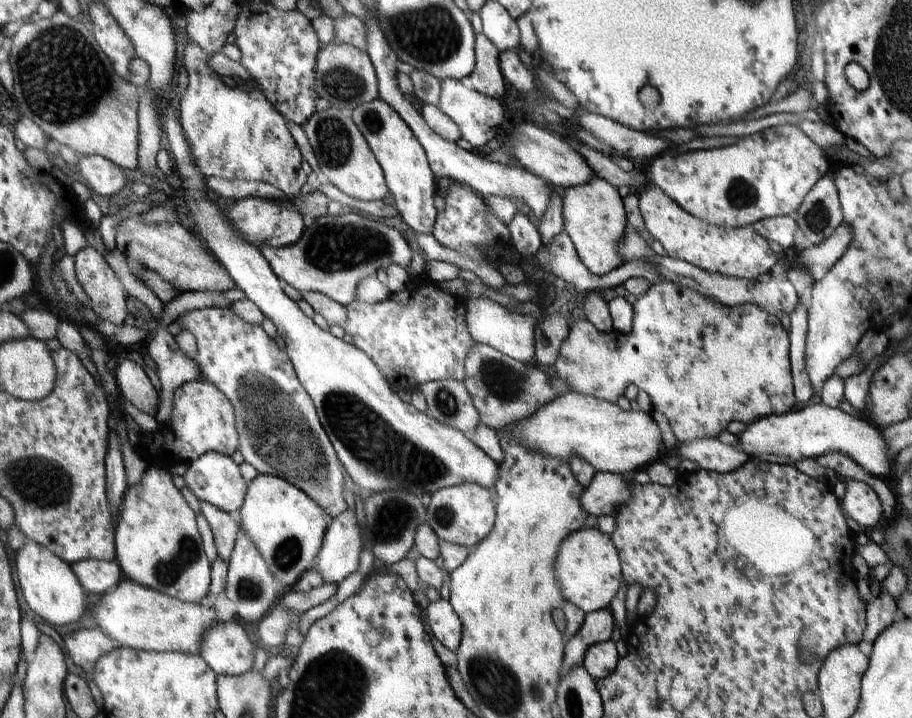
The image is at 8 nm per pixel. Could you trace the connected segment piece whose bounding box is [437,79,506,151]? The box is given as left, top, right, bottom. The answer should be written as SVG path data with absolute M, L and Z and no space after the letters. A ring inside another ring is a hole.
M444 79L441 81L441 93L438 108L447 114L457 125L461 138L471 144L475 151L482 148L486 142L498 136L500 128L504 126L504 108L498 99L493 99L476 90L467 88L461 81Z

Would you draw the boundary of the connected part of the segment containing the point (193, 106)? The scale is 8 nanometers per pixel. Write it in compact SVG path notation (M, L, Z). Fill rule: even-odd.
M188 43L185 48L185 55L183 59L183 67L186 69L188 73L188 86L186 88L186 93L184 94L182 99L178 99L180 102L180 118L179 123L183 128L183 133L188 143L190 154L193 160L193 163L196 165L196 168L199 169L200 174L203 177L220 177L221 179L232 180L234 178L240 179L243 181L256 181L258 183L268 183L273 187L276 187L278 190L286 193L288 196L298 196L300 195L300 188L304 186L307 182L307 175L302 171L302 167L300 166L301 161L303 160L301 157L300 150L292 137L292 134L289 132L286 127L286 122L284 122L284 117L272 106L272 103L264 96L264 93L260 90L251 89L250 92L246 92L246 90L242 89L233 89L228 87L221 79L220 74L216 72L210 65L209 60L211 56L196 43Z

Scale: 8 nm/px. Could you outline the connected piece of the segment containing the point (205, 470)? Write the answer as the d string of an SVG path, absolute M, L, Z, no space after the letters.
M210 451L188 464L187 472L183 475L186 486L199 498L216 506L224 512L237 515L243 505L247 482L242 478L239 465L234 463L231 456Z

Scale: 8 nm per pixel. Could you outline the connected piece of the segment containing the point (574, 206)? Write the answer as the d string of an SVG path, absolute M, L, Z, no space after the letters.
M592 177L584 184L563 190L561 197L564 230L572 239L582 264L596 276L604 276L622 265L616 247L623 237L627 220L619 189L600 177Z

